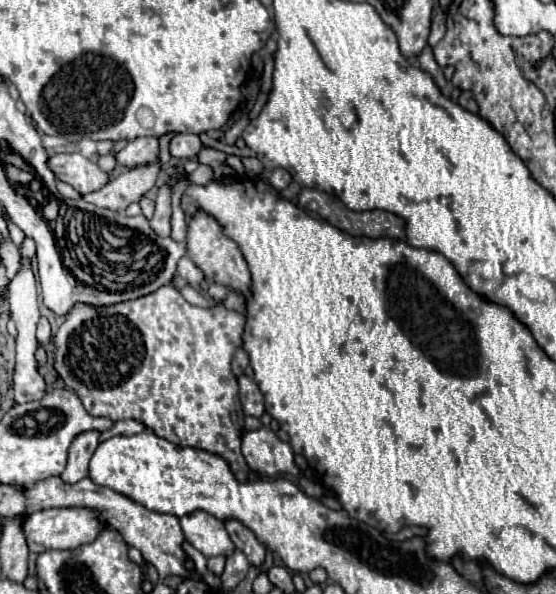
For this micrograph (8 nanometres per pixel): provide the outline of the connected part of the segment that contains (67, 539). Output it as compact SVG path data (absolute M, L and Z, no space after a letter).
M63 507L63 509L43 509L37 513L27 515L23 531L27 535L29 549L33 553L45 553L49 549L77 549L81 545L87 545L101 533L101 529L107 529L105 521L93 513L93 509L77 509L77 507Z

